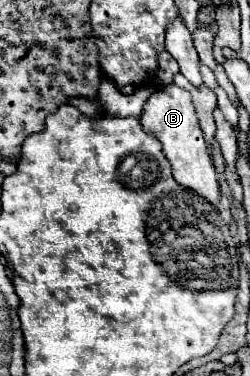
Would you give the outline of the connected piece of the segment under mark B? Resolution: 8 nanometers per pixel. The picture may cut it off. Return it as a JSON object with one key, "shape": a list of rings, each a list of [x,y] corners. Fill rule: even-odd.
{"shape":[[[170,84],[162,92],[152,94],[144,104],[144,114],[140,122],[144,126],[144,132],[154,134],[162,142],[162,152],[172,166],[174,180],[180,186],[192,190],[194,194],[206,198],[206,202],[212,204],[214,208],[220,208],[220,186],[218,186],[216,170],[214,170],[214,164],[210,160],[206,142],[202,136],[190,92]]]}

